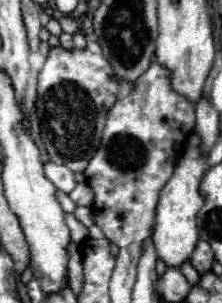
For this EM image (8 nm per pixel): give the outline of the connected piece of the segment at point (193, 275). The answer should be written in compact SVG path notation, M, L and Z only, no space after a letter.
M184 261L178 269L180 269L180 271L182 271L182 275L188 279L188 283L190 283L190 285L196 285L196 283L200 281L200 273L192 267L192 263L190 263L190 261Z

